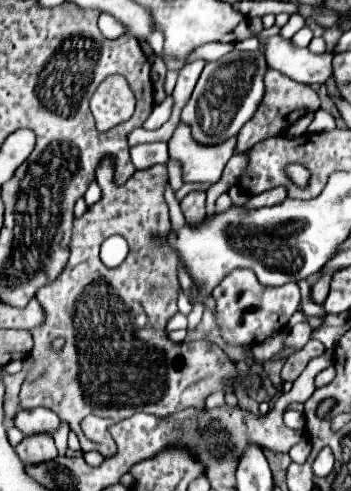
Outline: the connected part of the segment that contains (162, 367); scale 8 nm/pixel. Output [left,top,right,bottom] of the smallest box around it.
[21,164,263,458]

